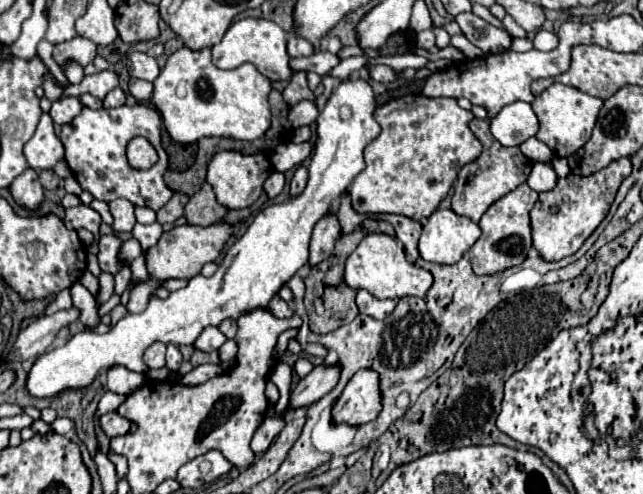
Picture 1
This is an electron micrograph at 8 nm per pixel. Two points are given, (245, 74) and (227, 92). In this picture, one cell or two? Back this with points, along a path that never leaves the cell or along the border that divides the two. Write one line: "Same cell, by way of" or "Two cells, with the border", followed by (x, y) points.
Same cell, by way of (236, 86)

